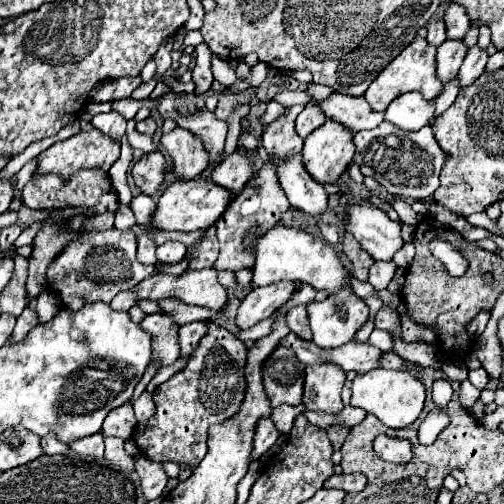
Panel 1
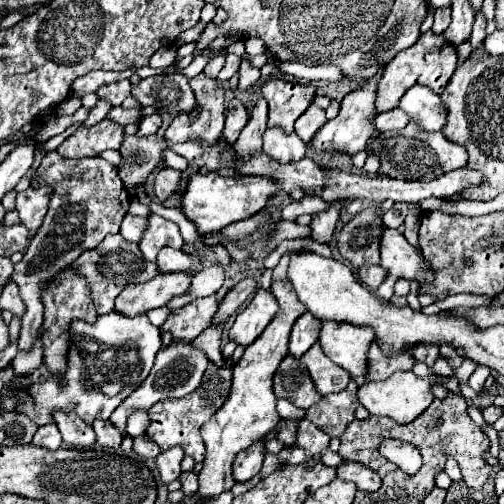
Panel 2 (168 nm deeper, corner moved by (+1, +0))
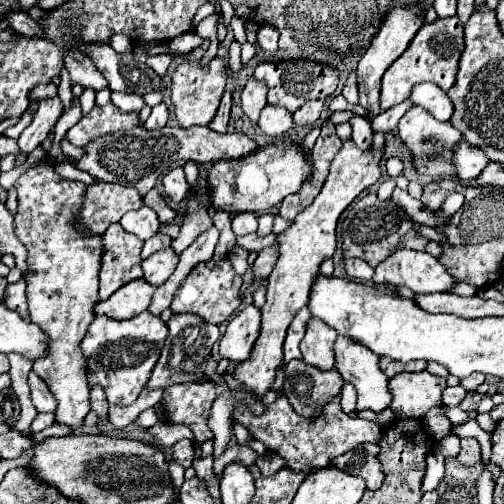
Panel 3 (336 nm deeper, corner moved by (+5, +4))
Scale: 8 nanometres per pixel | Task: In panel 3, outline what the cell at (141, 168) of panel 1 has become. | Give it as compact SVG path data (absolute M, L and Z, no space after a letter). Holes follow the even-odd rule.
M175 168L171 170L165 178L163 178L163 186L165 186L165 194L173 200L173 202L181 202L187 192L189 192L189 184L185 180L185 172L183 168Z

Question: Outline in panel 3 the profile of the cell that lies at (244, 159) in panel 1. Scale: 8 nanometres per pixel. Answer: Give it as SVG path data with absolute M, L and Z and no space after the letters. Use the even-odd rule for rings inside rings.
M249 78L249 82L245 84L245 88L243 88L243 92L241 92L243 112L245 112L253 122L257 122L261 110L265 108L265 104L267 104L267 88L265 88L265 84L261 84L261 80Z

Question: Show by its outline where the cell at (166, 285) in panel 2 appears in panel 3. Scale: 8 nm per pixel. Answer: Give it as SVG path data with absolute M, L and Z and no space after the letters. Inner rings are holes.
M133 280L125 288L117 290L109 300L99 300L93 306L95 314L105 314L113 320L133 318L149 308L153 296L153 286L145 280Z

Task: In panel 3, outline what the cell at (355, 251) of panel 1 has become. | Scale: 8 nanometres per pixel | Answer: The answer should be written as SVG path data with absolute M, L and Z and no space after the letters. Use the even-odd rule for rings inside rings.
M367 194L359 198L349 210L343 220L343 256L345 258L363 258L373 268L387 260L399 248L411 248L423 252L427 248L429 238L421 236L415 226L413 218L397 206L393 200L379 200L377 194Z

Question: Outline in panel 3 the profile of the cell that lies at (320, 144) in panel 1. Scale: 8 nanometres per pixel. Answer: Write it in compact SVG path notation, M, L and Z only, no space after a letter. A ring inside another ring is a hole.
M411 4L411 6L395 6L389 10L385 16L377 36L371 40L371 46L365 50L365 54L359 60L357 66L357 76L359 76L359 98L361 106L365 106L371 112L371 118L381 112L379 108L379 92L381 92L381 78L385 70L407 50L409 42L415 38L417 30L425 24L425 8L421 4Z

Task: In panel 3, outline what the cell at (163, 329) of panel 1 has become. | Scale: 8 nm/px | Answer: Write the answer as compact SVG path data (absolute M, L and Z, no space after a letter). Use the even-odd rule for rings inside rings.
M223 256L219 262L215 262L215 260L199 262L189 272L189 276L183 280L183 284L177 288L171 310L173 310L173 314L195 312L195 314L201 314L211 324L221 324L239 308L239 304L243 300L241 284L243 284L243 278L235 274L229 256Z

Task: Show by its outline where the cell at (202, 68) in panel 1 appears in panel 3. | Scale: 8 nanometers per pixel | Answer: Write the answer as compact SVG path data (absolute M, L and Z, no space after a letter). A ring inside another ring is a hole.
M213 58L207 66L201 66L197 60L185 60L173 72L171 80L171 100L175 104L175 116L181 128L189 128L195 124L207 126L221 102L223 88L227 82L227 62L223 58Z

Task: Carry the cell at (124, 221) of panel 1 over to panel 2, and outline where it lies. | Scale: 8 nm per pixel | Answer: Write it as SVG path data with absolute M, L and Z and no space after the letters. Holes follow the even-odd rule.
M127 214L121 222L121 236L129 242L139 242L143 230L145 230L145 224L147 224L147 218L139 218L139 216L133 216L133 214Z

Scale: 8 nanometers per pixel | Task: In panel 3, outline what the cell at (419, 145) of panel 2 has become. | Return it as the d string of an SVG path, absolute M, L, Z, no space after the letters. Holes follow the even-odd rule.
M469 142L465 144L459 144L455 148L455 158L453 158L453 164L457 164L457 170L459 170L459 178L463 182L473 182L483 170L485 166L491 162L485 152L481 152L479 148L473 148Z

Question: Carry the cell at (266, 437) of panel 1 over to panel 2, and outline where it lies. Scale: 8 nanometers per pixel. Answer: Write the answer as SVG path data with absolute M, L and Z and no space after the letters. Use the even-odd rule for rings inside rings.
M257 440L257 444L239 452L235 462L233 462L235 480L237 482L247 482L249 478L253 478L261 470L263 458L265 458L265 440Z

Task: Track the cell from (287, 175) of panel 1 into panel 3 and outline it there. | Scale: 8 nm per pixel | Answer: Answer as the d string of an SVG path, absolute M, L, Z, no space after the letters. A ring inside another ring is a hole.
M265 106L261 116L259 116L259 128L267 134L267 136L275 136L275 138L283 138L285 132L291 130L293 120L291 120L291 112L287 112L287 108L281 106Z

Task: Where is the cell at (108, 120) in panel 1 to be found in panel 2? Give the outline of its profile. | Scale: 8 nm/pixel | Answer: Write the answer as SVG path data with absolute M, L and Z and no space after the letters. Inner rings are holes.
M121 106L111 108L111 110L109 110L109 114L107 114L107 118L109 118L109 120L113 120L115 124L121 124L121 126L133 124L139 116L141 116L141 112L139 112L139 110L125 110L125 108L121 108Z

